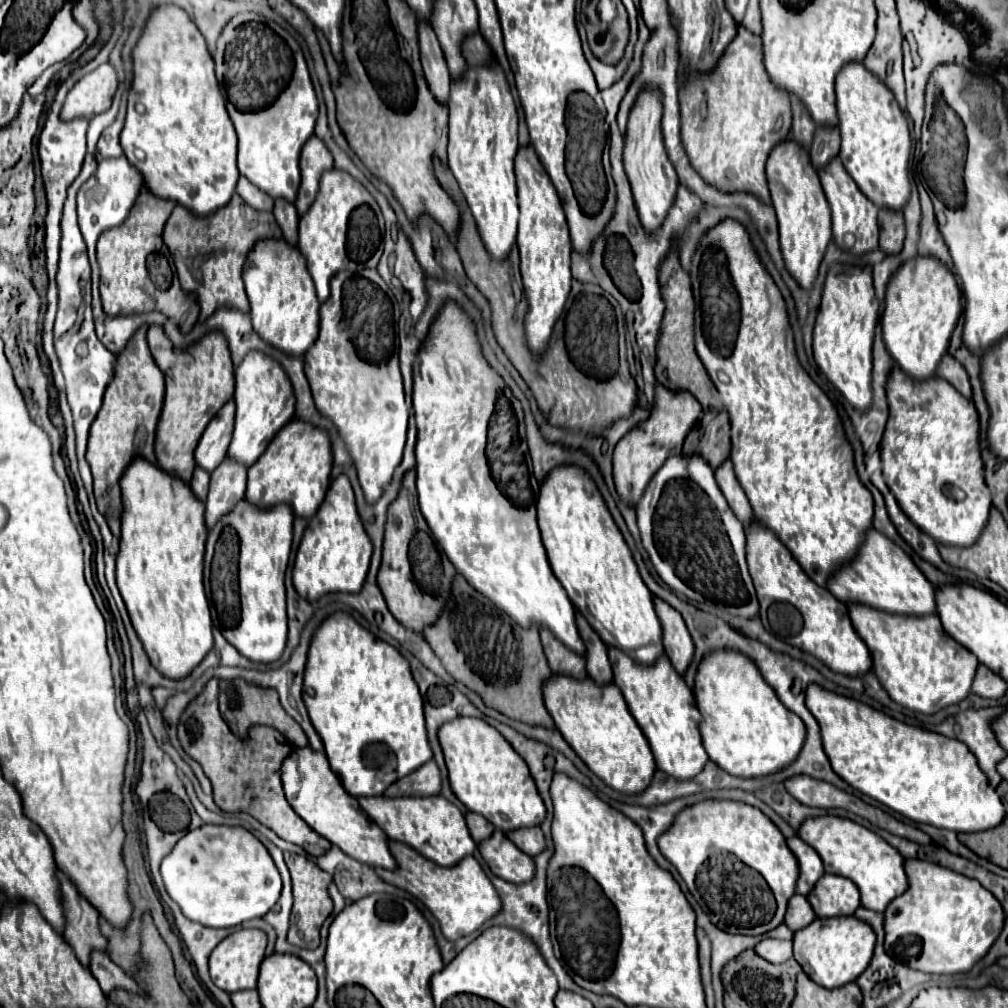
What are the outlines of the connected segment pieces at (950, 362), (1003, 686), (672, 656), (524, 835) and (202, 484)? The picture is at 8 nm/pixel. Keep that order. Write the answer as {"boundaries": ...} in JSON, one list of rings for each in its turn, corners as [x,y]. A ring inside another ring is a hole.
{"boundaries":[[[[949,354],[943,356],[939,368],[937,368],[937,376],[951,382],[951,386],[955,386],[957,392],[961,392],[967,400],[971,400],[971,384],[969,384],[969,376],[965,372],[965,368]]],[[[979,664],[977,668],[977,676],[973,682],[973,692],[981,698],[1001,698],[1007,692],[1007,682],[1003,678],[997,678],[997,674],[993,674],[987,666]]],[[[655,598],[655,610],[663,626],[665,654],[671,660],[673,668],[683,676],[695,656],[695,646],[693,640],[689,638],[689,630],[681,620],[681,614],[675,608],[671,608],[667,602]]],[[[525,828],[525,830],[513,830],[507,834],[509,840],[525,854],[529,854],[531,858],[541,854],[547,846],[545,836],[541,832],[541,828]]],[[[195,468],[189,486],[191,486],[193,494],[195,494],[201,502],[205,502],[205,498],[207,498],[207,490],[209,490],[209,474],[207,474],[205,470],[201,470],[201,468]]]]}

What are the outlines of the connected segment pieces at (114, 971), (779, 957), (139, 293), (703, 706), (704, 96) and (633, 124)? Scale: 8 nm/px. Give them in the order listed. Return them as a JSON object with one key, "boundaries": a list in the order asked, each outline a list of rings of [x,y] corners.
{"boundaries":[[[[93,950],[93,952],[91,952],[89,970],[91,970],[91,974],[97,978],[101,990],[103,990],[105,994],[109,994],[109,992],[111,992],[113,988],[117,988],[117,986],[121,986],[121,988],[125,988],[125,990],[133,990],[133,992],[139,990],[139,986],[133,982],[133,978],[129,978],[129,976],[123,972],[123,968],[119,968],[117,964],[113,964],[111,958],[109,958],[105,952],[101,952],[101,950]]],[[[765,938],[763,942],[759,942],[755,946],[755,952],[771,964],[781,964],[781,962],[787,962],[793,956],[793,944],[789,940]]],[[[143,188],[135,206],[131,208],[129,218],[121,226],[111,228],[105,234],[101,234],[97,242],[97,262],[101,270],[101,300],[103,300],[105,314],[131,316],[131,314],[147,314],[147,312],[157,310],[165,314],[171,322],[175,322],[175,326],[181,332],[191,332],[191,328],[195,326],[199,308],[193,302],[193,298],[179,288],[177,278],[167,292],[161,292],[149,280],[147,266],[145,266],[147,256],[159,250],[161,232],[173,208],[175,208],[173,202],[161,200]]],[[[731,650],[711,652],[701,662],[695,676],[695,700],[703,716],[701,734],[705,750],[709,758],[731,776],[759,778],[781,772],[789,766],[789,762],[793,762],[793,758],[797,758],[801,746],[805,744],[805,724],[801,722],[801,718],[797,718],[797,714],[793,714],[781,704],[773,688],[761,678],[757,666],[739,652],[735,654]]],[[[739,26],[737,38],[727,46],[711,74],[685,78],[679,104],[681,142],[697,174],[719,192],[747,192],[759,202],[771,204],[765,164],[771,150],[789,138],[791,102],[765,72],[761,38]]],[[[643,92],[627,122],[627,136],[625,136],[625,150],[623,150],[623,164],[627,178],[631,182],[631,192],[635,198],[637,214],[641,220],[641,226],[645,228],[647,234],[653,234],[659,230],[675,204],[677,188],[679,188],[679,178],[675,174],[673,164],[667,158],[663,138],[661,138],[661,98],[655,92]]]]}

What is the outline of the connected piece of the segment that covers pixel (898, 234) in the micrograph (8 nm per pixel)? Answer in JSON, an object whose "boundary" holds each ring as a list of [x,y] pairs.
{"boundary":[[[879,210],[879,226],[881,226],[881,238],[879,238],[881,250],[887,256],[899,254],[905,240],[903,214],[891,210]]]}

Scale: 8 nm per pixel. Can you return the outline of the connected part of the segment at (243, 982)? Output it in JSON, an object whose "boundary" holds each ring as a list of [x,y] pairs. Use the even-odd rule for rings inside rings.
{"boundary":[[[237,930],[229,934],[209,956],[209,974],[213,978],[213,984],[227,994],[241,992],[241,990],[253,990],[257,986],[257,974],[259,964],[265,956],[267,936],[261,930]]]}

